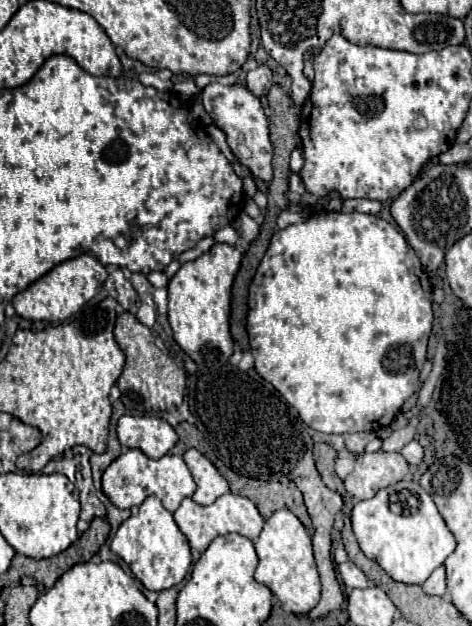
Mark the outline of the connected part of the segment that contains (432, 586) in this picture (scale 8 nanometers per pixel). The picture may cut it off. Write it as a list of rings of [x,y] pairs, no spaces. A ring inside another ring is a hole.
[[[439,567],[431,573],[431,577],[423,583],[423,591],[427,595],[445,595],[445,567]]]

